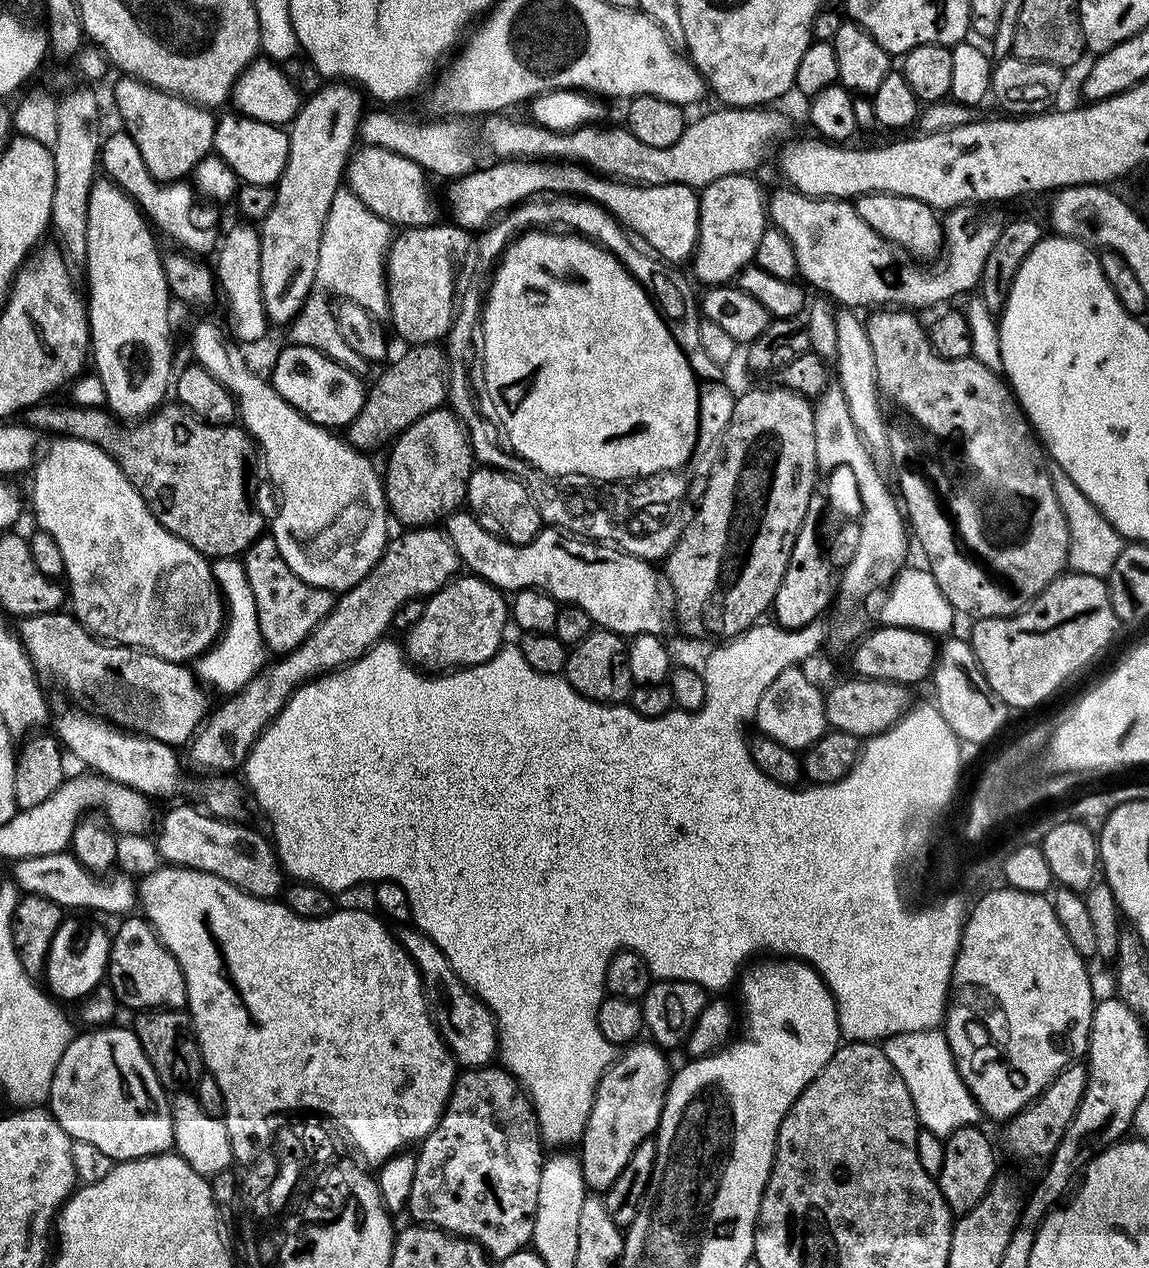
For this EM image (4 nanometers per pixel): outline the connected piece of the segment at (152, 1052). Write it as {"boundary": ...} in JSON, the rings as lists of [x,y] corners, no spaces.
{"boundary":[[[150,1008],[137,1011],[133,1016],[136,1017],[130,1021],[130,1027],[136,1033],[150,1066],[154,1066],[154,1074],[158,1074],[165,1089],[195,1089],[200,1077],[205,1075],[206,1069],[196,1041],[196,1032],[192,1028],[192,1017],[187,1011],[175,1008]]]}

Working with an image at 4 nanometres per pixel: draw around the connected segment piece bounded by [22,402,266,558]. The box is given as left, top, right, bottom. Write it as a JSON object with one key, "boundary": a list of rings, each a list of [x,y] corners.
{"boundary":[[[41,402],[24,409],[22,413],[23,423],[27,424],[29,428],[35,430],[37,433],[54,432],[52,434],[55,434],[57,437],[82,439],[86,442],[97,444],[102,450],[108,452],[109,455],[116,460],[126,478],[137,488],[138,494],[140,494],[148,504],[154,518],[156,518],[170,534],[174,534],[184,542],[189,543],[194,550],[200,551],[201,554],[207,558],[236,558],[247,552],[248,547],[250,547],[259,536],[265,535],[266,520],[260,517],[259,510],[252,508],[251,502],[248,501],[248,459],[252,456],[252,448],[254,452],[254,441],[252,437],[244,431],[243,427],[208,424],[205,420],[200,419],[199,416],[196,416],[193,412],[189,412],[187,408],[181,408],[180,405],[175,402],[165,403],[163,406],[157,408],[151,416],[133,423],[131,426],[121,422],[103,407],[100,407],[101,409],[92,408],[93,406],[81,406],[75,402],[69,402],[69,404],[52,403],[53,402]]]}

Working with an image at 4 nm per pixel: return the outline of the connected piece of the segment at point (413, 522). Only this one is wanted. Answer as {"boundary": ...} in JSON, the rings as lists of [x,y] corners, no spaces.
{"boundary":[[[451,407],[435,408],[430,414],[418,418],[418,422],[391,441],[391,448],[388,469],[382,472],[384,499],[388,501],[391,515],[395,519],[397,516],[404,526],[435,525],[465,503],[474,457],[468,431]]]}

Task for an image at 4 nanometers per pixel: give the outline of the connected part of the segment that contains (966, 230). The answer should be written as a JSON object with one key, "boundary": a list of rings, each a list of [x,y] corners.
{"boundary":[[[791,186],[776,188],[766,200],[766,211],[771,227],[777,228],[786,238],[790,238],[790,246],[794,246],[794,258],[798,258],[799,275],[805,285],[813,284],[821,288],[837,305],[848,310],[860,308],[875,309],[877,306],[895,306],[900,310],[921,310],[932,308],[935,304],[944,304],[963,292],[968,292],[980,283],[980,275],[986,265],[986,258],[994,244],[998,242],[1001,221],[987,216],[987,211],[977,210],[972,206],[953,208],[943,217],[943,247],[942,255],[935,262],[929,263],[929,268],[923,268],[923,263],[901,254],[898,248],[889,240],[884,239],[863,221],[858,214],[855,203],[844,198],[821,198],[819,196],[803,196]]]}

